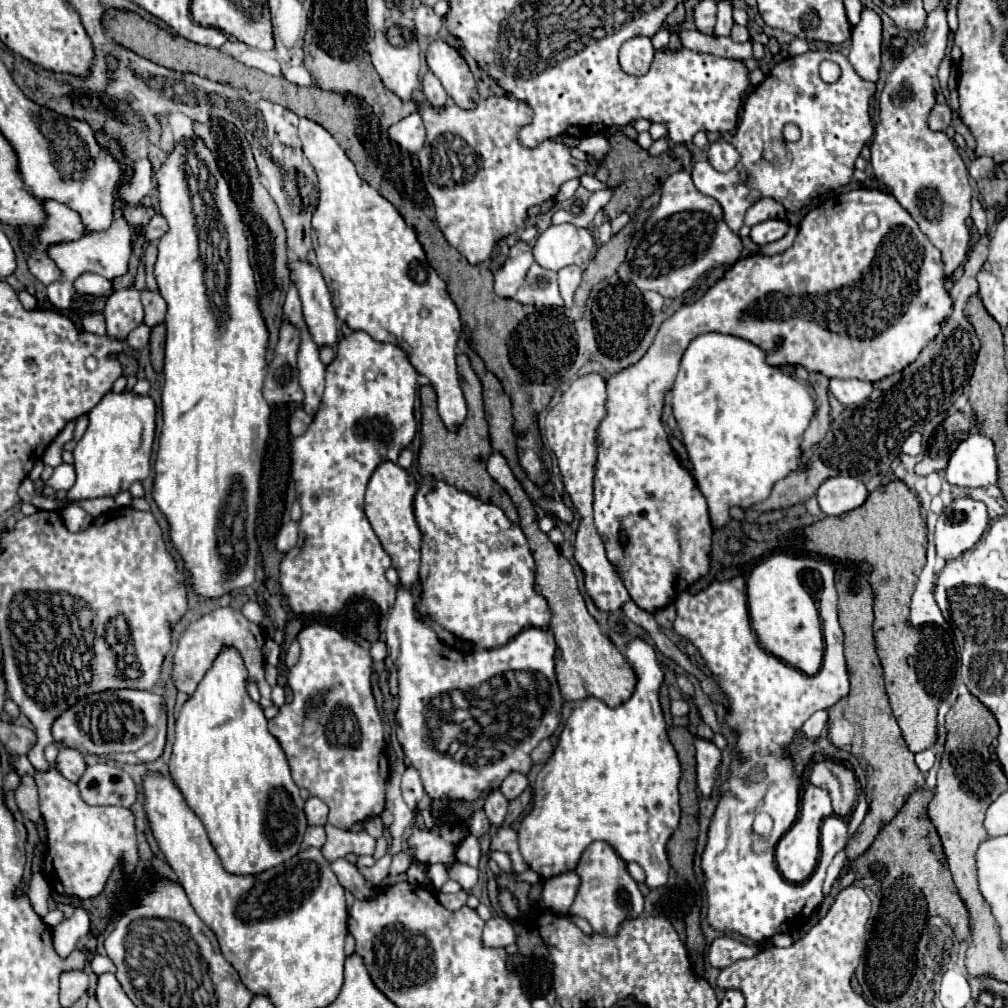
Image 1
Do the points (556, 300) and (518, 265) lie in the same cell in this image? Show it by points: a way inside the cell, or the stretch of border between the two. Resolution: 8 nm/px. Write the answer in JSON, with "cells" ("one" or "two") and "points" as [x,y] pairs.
{"cells":"two","points":[[513,298],[516,296],[520,285],[524,282],[530,267],[535,262]]}

